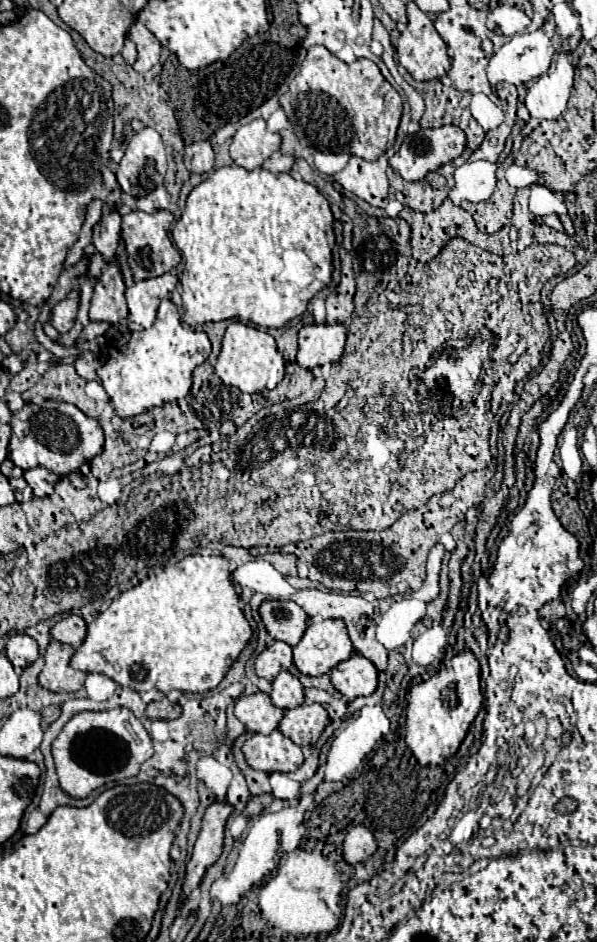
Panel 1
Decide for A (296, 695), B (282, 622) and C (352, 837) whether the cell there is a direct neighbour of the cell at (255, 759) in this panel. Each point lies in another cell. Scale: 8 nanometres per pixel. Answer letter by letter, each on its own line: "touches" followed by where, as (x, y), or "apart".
A: apart
B: apart
C: apart

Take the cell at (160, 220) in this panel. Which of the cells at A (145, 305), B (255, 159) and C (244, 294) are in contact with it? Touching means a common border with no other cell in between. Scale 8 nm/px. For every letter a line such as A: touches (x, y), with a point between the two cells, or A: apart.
A: touches (150, 278)
B: apart
C: touches (173, 243)

